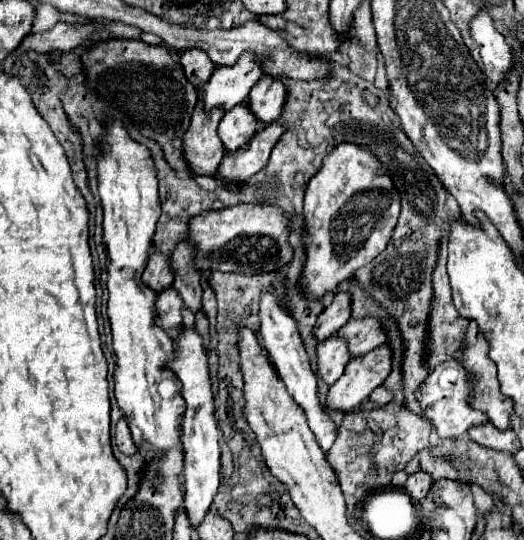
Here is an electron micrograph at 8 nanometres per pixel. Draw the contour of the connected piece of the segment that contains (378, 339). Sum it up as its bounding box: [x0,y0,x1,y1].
[338,317,386,357]

